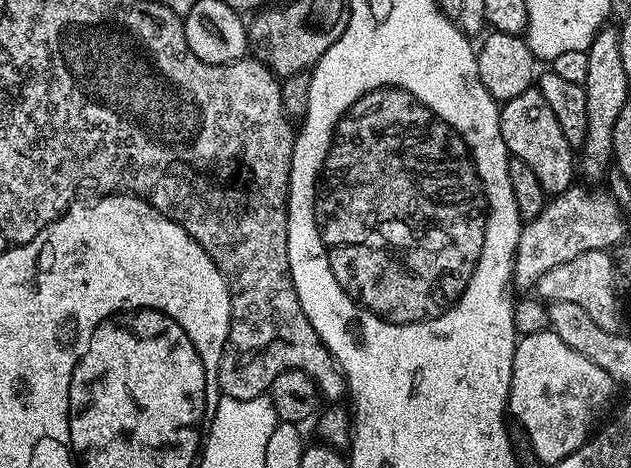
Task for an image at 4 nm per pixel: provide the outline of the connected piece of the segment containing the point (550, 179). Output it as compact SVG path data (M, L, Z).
M529 87L525 92L500 105L501 137L507 146L510 157L527 162L531 170L539 178L539 186L543 186L546 194L566 192L574 187L575 150L563 138L563 130L559 130L559 121L551 106L543 99L543 94L536 87Z

